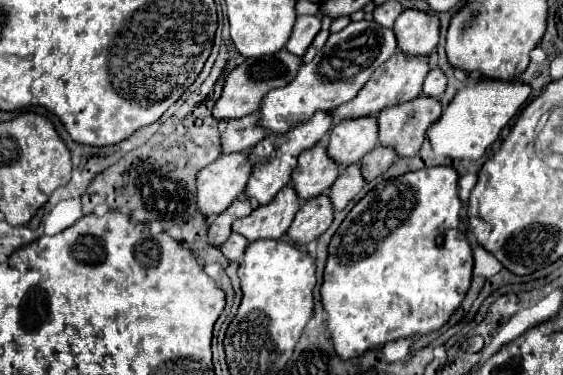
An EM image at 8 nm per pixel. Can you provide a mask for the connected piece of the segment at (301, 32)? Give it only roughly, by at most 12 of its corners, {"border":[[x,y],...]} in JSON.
{"border":[[297,16],[285,48],[303,56],[319,30],[319,16]]}

